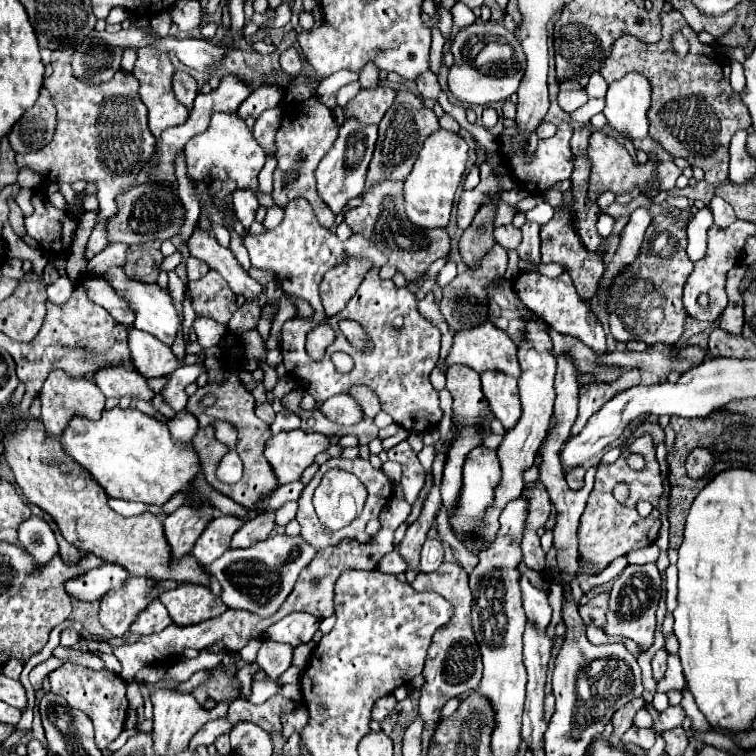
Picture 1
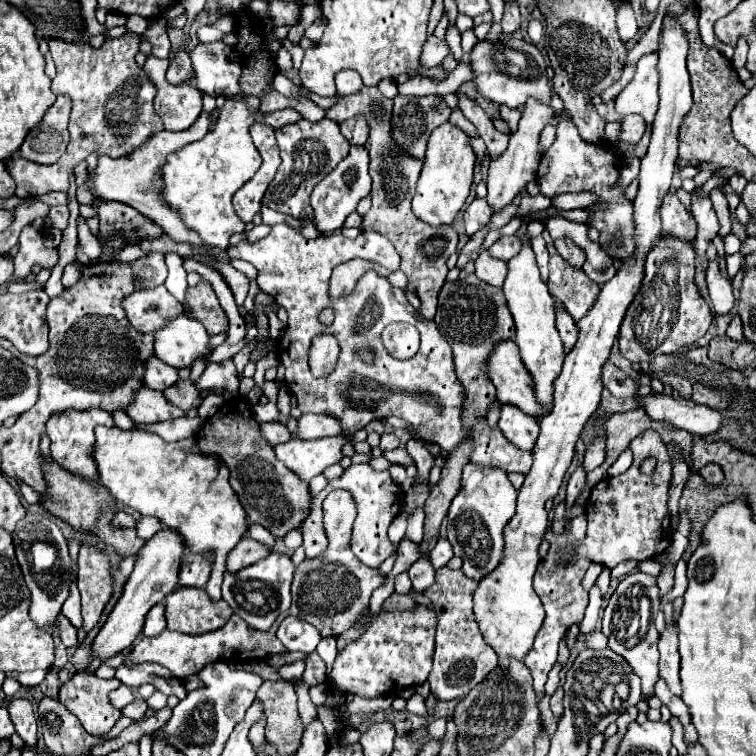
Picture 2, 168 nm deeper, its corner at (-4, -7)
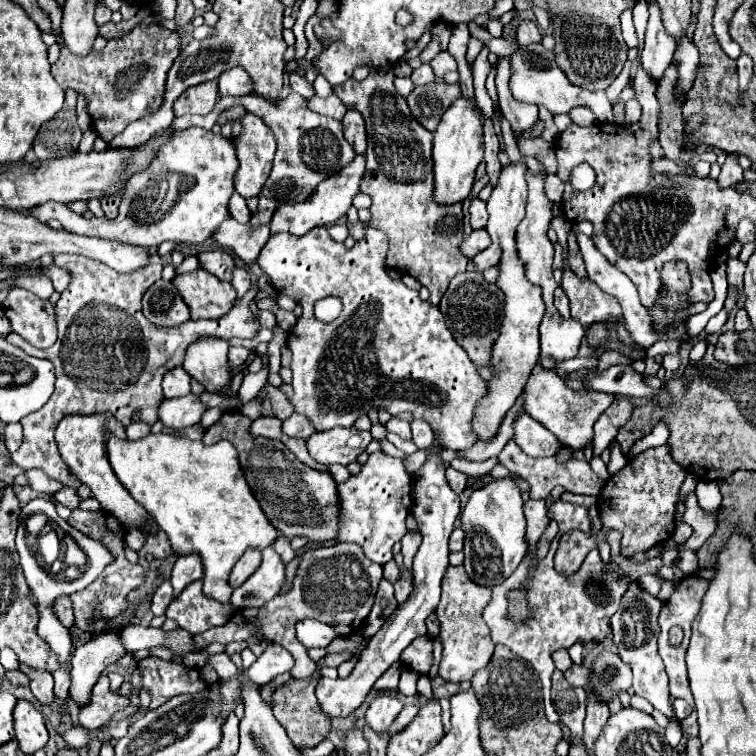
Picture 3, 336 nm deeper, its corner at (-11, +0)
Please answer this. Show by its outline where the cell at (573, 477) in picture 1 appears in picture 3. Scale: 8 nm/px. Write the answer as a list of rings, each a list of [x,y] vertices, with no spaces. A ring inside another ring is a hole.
[[[612,443],[612,459],[610,459],[610,463],[608,463],[608,473],[614,475],[614,473],[618,473],[624,465],[626,465],[626,457],[622,455],[620,445],[618,445],[618,443]]]

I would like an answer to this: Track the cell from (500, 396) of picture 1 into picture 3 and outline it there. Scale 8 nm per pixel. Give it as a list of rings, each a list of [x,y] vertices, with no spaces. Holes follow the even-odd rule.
[[[522,413],[514,425],[516,445],[530,457],[552,457],[560,449],[560,441],[542,423],[534,421],[528,413]]]

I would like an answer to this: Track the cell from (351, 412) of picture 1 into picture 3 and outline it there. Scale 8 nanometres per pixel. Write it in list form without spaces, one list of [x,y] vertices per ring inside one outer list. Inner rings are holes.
[[[292,413],[288,419],[284,419],[282,429],[284,429],[284,433],[288,437],[296,437],[296,439],[308,439],[314,433],[314,429],[308,423],[308,419],[298,415],[298,413]]]

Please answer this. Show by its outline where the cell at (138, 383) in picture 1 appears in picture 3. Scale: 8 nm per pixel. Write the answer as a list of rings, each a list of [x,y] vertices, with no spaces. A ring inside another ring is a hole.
[[[192,393],[178,399],[164,399],[160,405],[160,421],[168,429],[184,429],[200,423],[206,409],[208,407],[200,401],[200,397]]]

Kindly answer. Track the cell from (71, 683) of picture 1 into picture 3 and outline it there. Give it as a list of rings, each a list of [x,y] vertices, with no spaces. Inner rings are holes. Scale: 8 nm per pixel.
[[[102,675],[92,689],[92,701],[80,709],[80,725],[86,729],[98,729],[106,719],[110,719],[126,705],[128,697],[112,693],[108,677]]]

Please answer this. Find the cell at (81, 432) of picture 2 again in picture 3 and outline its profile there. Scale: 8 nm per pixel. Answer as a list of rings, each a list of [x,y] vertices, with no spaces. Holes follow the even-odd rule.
[[[96,413],[96,415],[68,415],[60,421],[56,429],[56,443],[60,449],[62,459],[66,465],[72,469],[72,473],[90,487],[92,497],[100,501],[100,505],[112,513],[120,523],[124,523],[128,529],[140,529],[144,533],[158,533],[156,521],[148,517],[148,511],[142,505],[136,505],[132,497],[128,497],[128,491],[120,481],[116,481],[116,475],[112,473],[112,467],[108,463],[108,453],[106,453],[106,443],[108,443],[108,433],[118,435],[120,439],[126,439],[126,431],[120,425],[120,421],[114,419],[112,413]]]

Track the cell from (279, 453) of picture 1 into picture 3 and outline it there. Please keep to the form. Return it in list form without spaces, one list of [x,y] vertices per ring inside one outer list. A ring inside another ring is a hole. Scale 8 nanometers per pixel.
[[[334,427],[324,433],[316,433],[308,439],[310,455],[322,465],[348,465],[366,451],[374,437],[370,431],[360,431],[356,427]]]

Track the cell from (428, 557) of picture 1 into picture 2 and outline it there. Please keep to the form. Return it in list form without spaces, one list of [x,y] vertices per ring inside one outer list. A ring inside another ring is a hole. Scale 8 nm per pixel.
[[[439,538],[437,546],[429,552],[429,560],[431,560],[433,568],[435,568],[435,570],[443,568],[451,558],[453,558],[453,548],[451,548],[451,544],[449,544],[445,538]]]

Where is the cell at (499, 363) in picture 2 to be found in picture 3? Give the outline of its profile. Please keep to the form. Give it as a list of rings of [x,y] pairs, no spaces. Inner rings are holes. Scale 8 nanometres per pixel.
[[[540,365],[534,367],[522,397],[526,413],[532,419],[540,421],[544,427],[548,427],[562,445],[572,445],[572,451],[584,451],[588,445],[592,445],[592,425],[600,417],[600,413],[614,401],[612,393],[574,393],[574,389],[568,389],[568,385],[564,385],[564,381],[554,371],[546,371]]]

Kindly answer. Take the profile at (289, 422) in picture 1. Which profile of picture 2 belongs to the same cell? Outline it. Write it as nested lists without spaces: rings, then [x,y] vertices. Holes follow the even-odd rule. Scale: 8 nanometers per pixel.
[[[273,422],[273,424],[261,424],[261,434],[267,438],[269,444],[281,444],[287,442],[291,438],[291,432],[287,430],[285,424],[281,422]]]

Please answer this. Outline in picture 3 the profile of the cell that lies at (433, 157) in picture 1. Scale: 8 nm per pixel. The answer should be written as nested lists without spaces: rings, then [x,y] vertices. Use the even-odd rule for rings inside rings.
[[[458,97],[442,115],[438,129],[434,133],[434,199],[442,205],[450,205],[456,201],[464,201],[474,185],[474,175],[478,165],[484,159],[484,137],[482,137],[484,121],[476,113],[474,99]]]

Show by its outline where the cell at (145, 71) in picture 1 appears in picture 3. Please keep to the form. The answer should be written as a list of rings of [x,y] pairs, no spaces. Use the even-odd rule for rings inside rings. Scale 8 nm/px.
[[[212,79],[208,83],[200,83],[192,89],[186,89],[174,103],[174,113],[186,115],[186,113],[198,113],[208,115],[218,101],[218,79]]]

